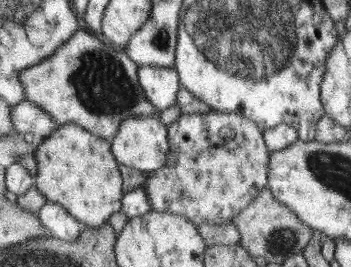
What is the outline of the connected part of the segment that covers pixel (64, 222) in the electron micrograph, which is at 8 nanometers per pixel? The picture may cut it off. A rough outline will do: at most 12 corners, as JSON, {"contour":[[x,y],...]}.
{"contour":[[47,201],[38,216],[52,237],[75,241],[84,224]]}

